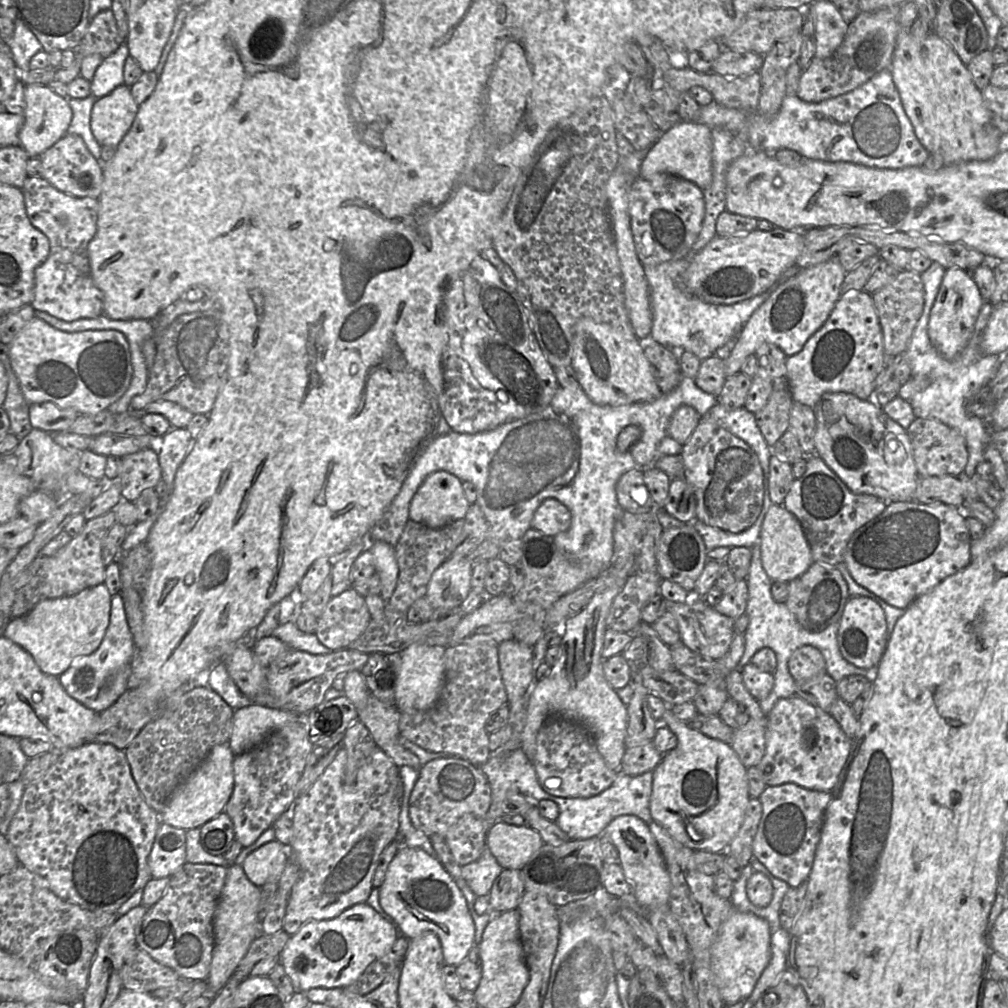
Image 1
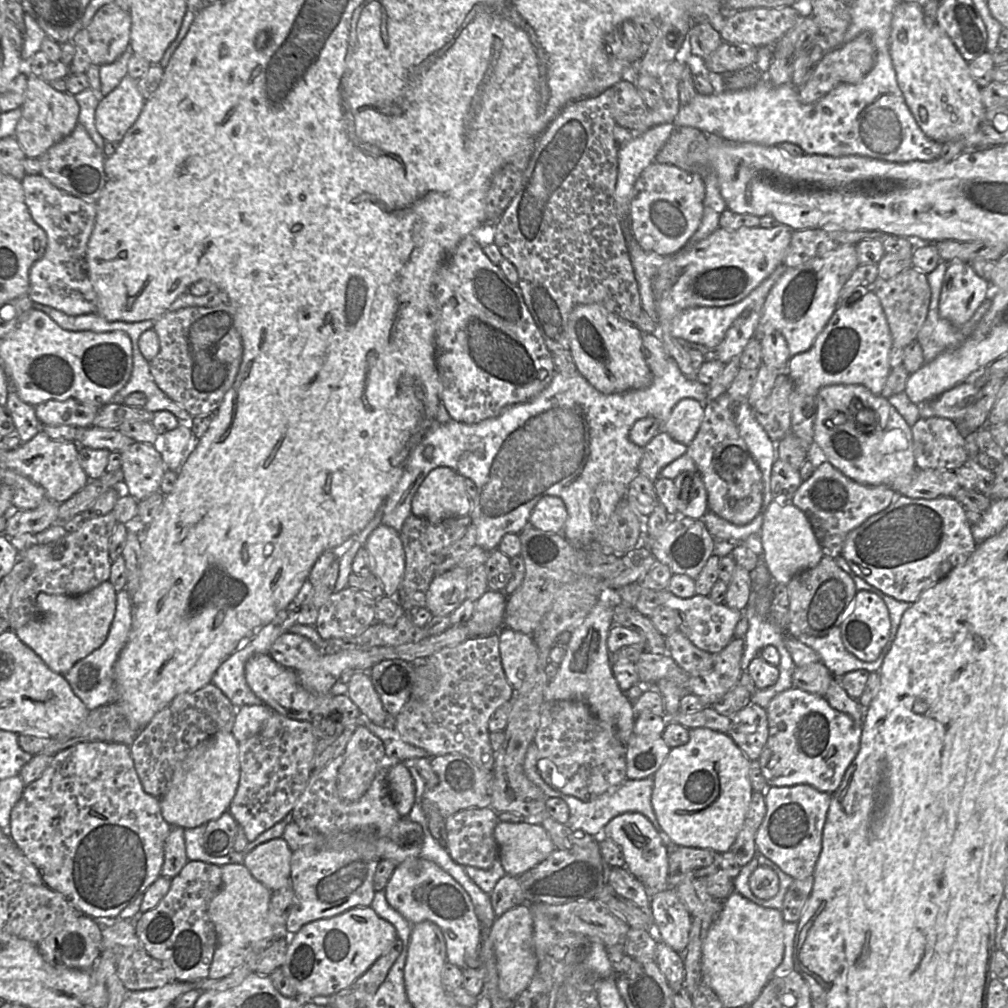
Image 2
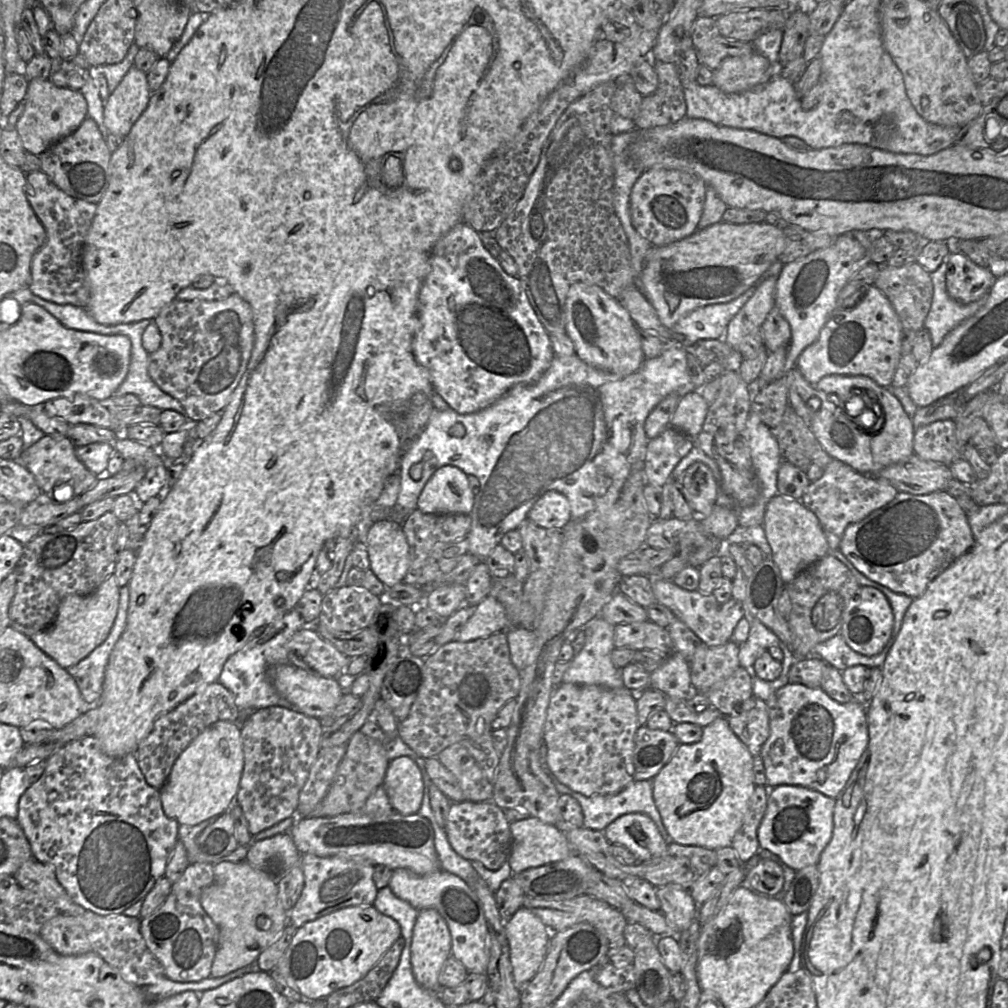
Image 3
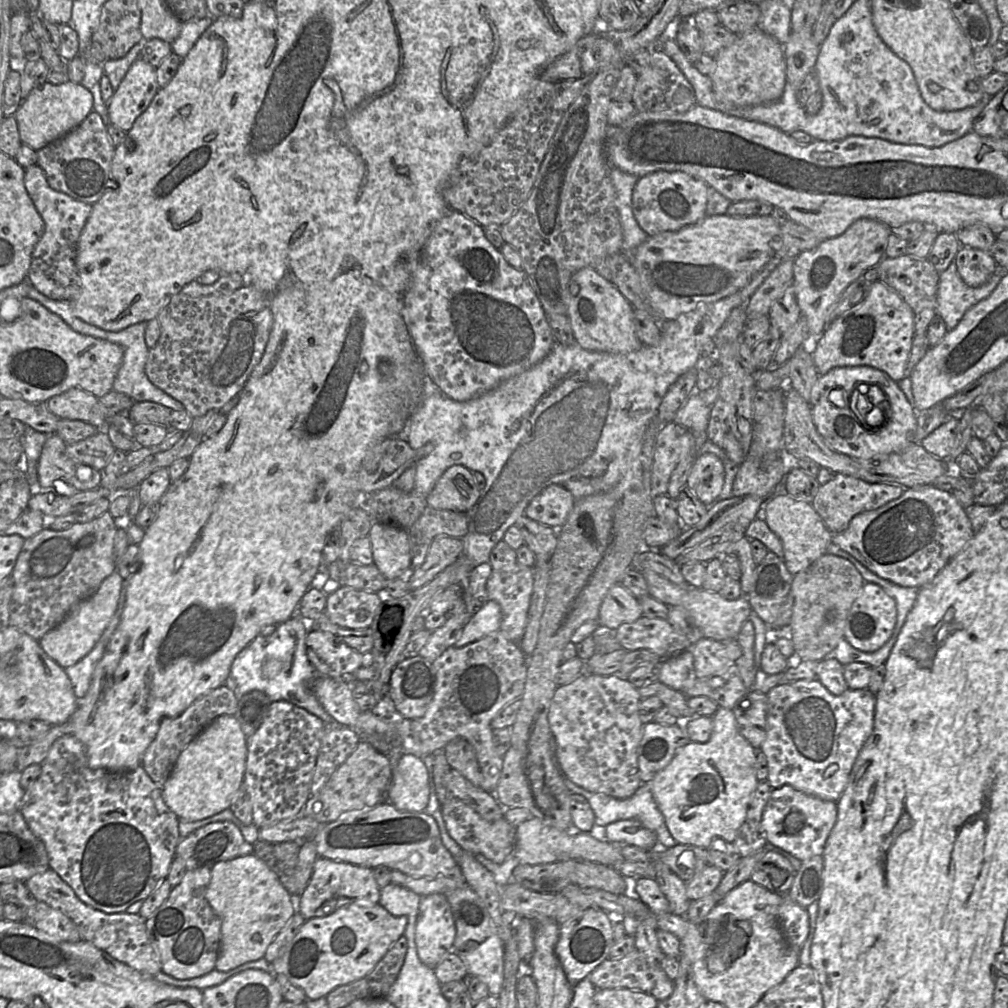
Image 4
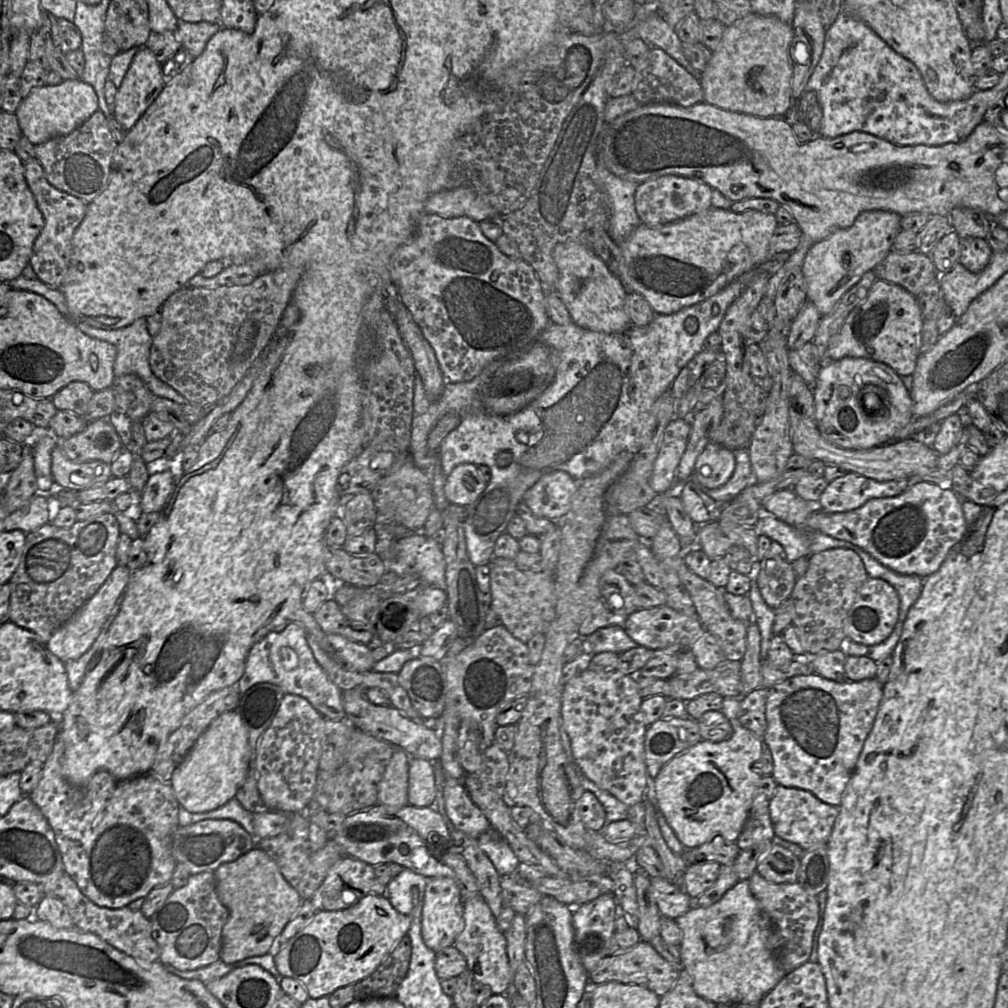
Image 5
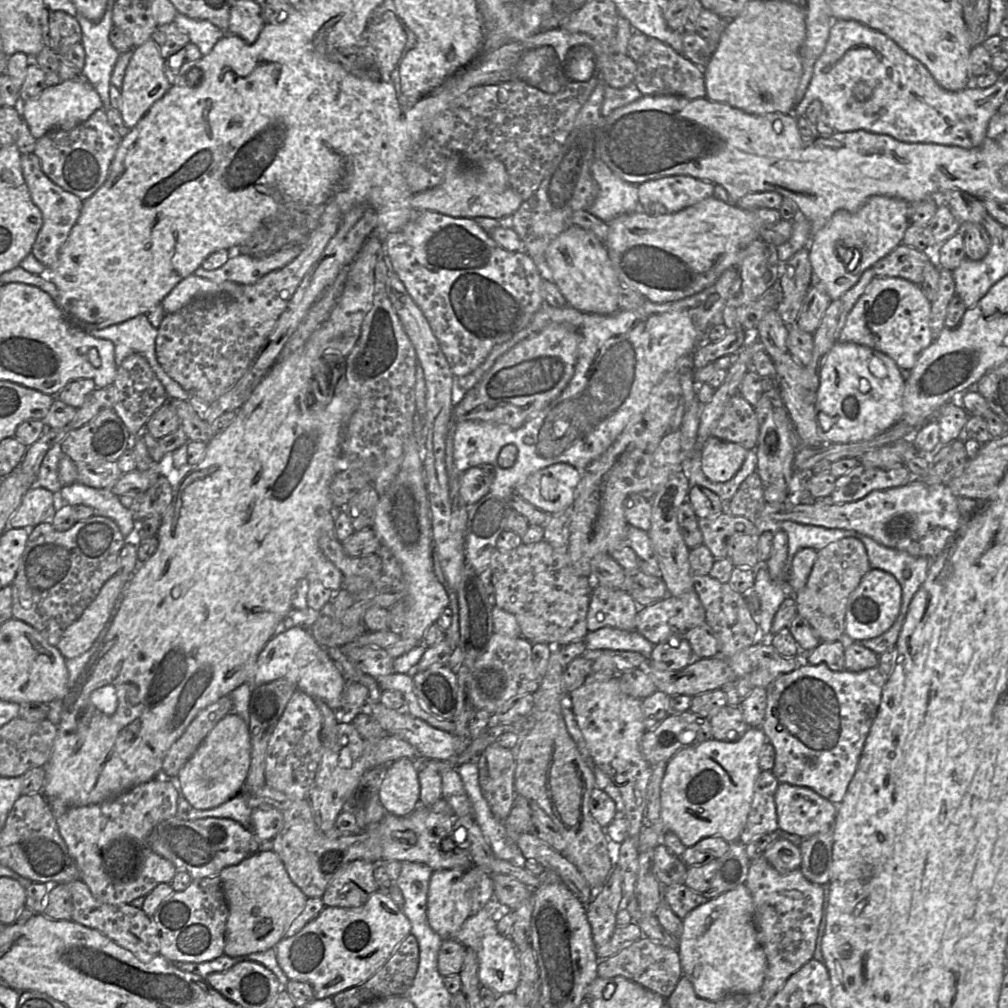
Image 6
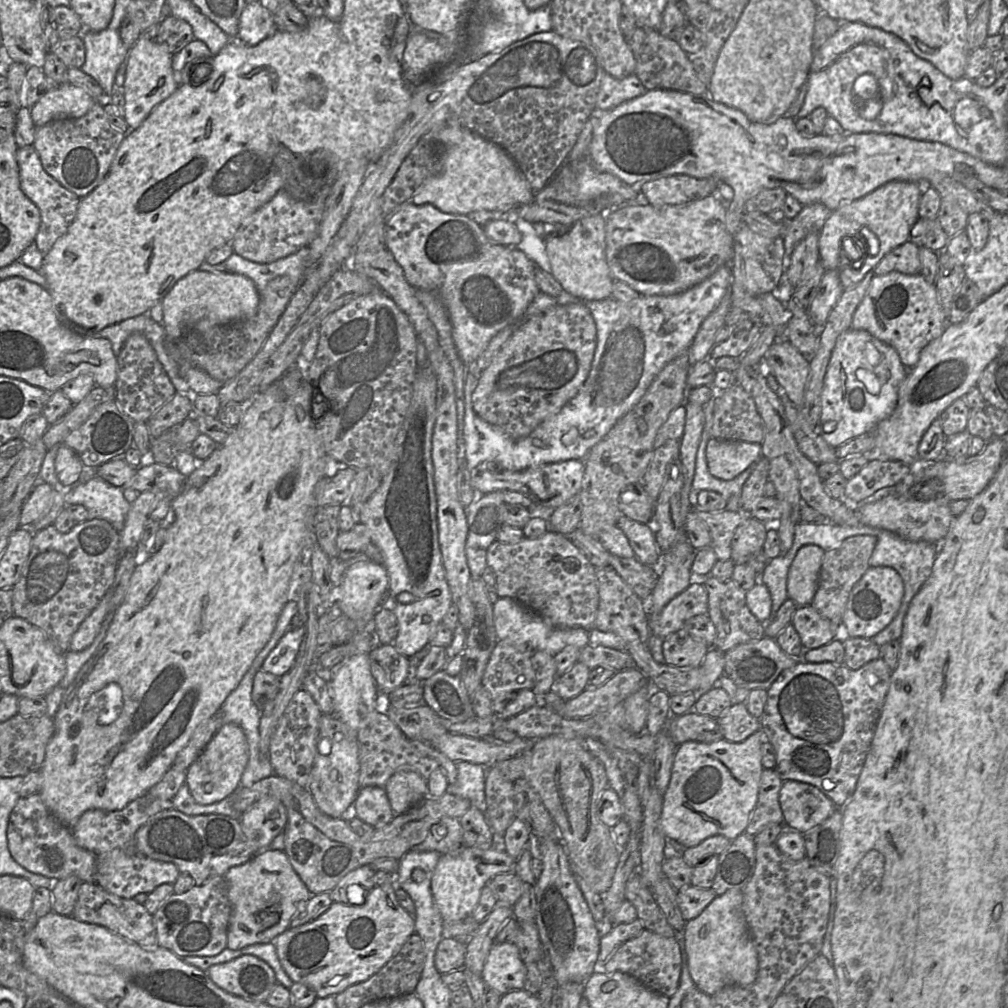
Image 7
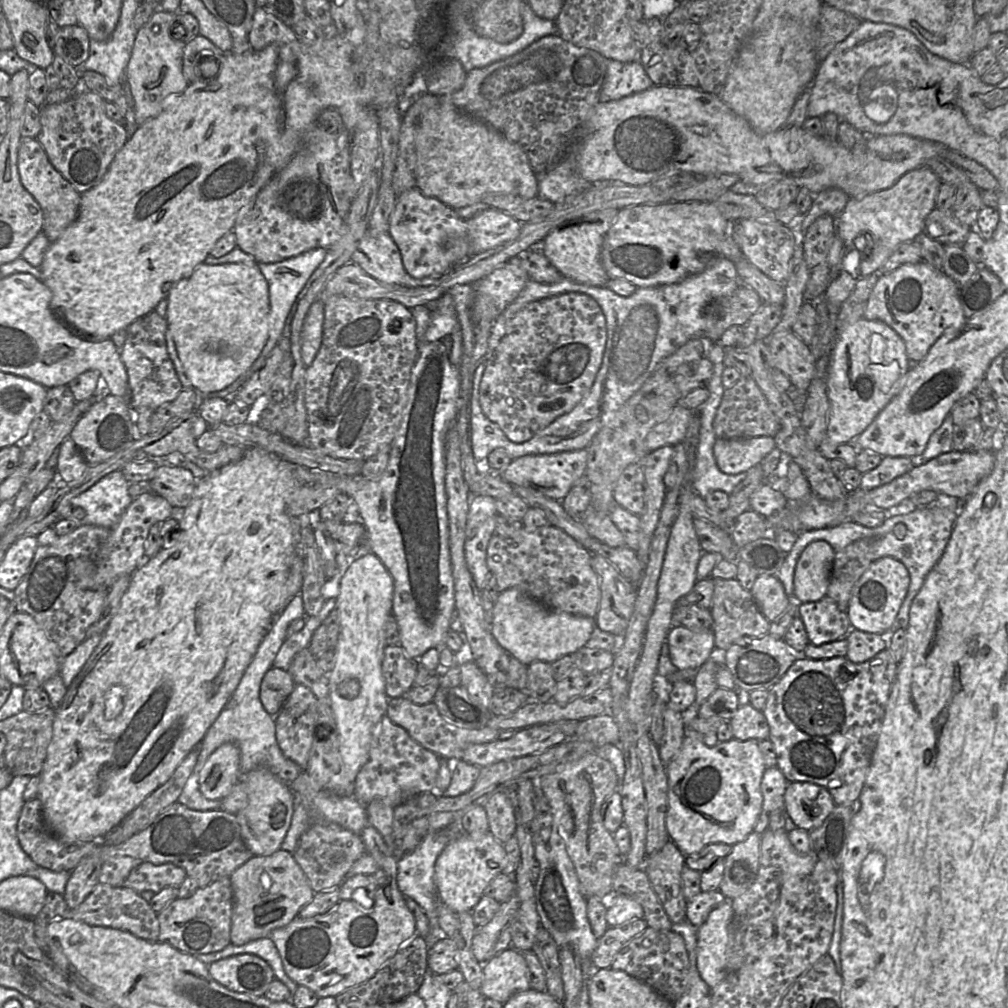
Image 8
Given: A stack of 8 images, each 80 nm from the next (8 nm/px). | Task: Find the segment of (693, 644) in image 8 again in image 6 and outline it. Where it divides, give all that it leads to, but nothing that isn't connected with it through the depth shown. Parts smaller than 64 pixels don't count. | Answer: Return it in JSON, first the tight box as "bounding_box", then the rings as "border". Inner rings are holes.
{"bounding_box":[649,635,694,670],"border":[[[673,635],[667,642],[655,645],[649,661],[659,670],[681,670],[694,659],[689,641],[683,635]]]}

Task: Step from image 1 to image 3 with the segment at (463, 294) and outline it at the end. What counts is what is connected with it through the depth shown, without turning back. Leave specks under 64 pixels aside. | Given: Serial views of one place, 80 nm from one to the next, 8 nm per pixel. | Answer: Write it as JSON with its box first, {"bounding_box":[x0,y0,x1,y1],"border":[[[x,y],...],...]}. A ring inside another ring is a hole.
{"bounding_box":[412,221,554,414],"border":[[[464,221],[458,223],[442,236],[432,249],[429,259],[429,269],[418,295],[417,329],[412,340],[412,351],[417,362],[427,370],[434,390],[451,409],[459,414],[470,414],[481,411],[494,404],[511,388],[536,381],[550,367],[554,357],[550,336],[536,316],[519,278],[506,273],[498,258],[493,257],[485,248],[480,233]]]}

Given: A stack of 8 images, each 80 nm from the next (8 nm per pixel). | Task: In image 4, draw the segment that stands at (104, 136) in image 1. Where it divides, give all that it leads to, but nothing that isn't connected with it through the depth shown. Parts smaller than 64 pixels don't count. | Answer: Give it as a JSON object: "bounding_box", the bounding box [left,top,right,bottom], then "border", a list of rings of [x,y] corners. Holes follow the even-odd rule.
{"bounding_box":[108,53,159,132],"border":[[[139,53],[108,102],[110,123],[128,132],[159,88],[156,68],[143,60]]]}

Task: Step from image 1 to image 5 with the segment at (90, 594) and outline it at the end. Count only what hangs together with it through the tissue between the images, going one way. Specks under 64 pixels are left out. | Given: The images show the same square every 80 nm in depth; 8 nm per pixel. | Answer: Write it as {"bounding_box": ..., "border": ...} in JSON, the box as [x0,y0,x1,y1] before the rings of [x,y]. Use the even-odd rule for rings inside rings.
{"bounding_box":[46,565,132,663],"border":[[[117,565],[98,591],[65,622],[46,643],[47,649],[63,663],[80,658],[97,639],[118,598],[123,595],[132,571]]]}

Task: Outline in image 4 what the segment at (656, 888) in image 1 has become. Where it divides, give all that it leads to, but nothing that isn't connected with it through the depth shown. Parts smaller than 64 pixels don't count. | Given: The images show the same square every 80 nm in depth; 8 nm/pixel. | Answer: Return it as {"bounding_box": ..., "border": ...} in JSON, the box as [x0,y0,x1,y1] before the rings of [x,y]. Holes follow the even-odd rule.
{"bounding_box":[603,819,658,852],"border":[[[633,819],[608,824],[603,829],[603,837],[610,842],[637,846],[647,852],[658,844],[656,834]]]}

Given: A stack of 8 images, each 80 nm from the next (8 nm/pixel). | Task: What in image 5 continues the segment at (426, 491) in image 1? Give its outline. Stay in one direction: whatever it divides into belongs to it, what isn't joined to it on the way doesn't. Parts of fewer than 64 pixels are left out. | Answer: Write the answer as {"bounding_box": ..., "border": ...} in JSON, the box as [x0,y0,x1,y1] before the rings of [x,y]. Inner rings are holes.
{"bounding_box":[444,464,486,507],"border":[[[459,464],[446,476],[444,493],[450,504],[467,507],[486,487],[476,465]]]}

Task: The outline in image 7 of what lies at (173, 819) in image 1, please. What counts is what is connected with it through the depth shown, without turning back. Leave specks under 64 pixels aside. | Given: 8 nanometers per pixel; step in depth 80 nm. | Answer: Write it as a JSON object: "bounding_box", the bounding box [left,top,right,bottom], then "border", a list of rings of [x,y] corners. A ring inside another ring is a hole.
{"bounding_box":[185,723,249,805],"border":[[[234,723],[221,725],[186,770],[185,783],[194,800],[201,805],[210,805],[230,796],[240,786],[248,759],[249,747],[242,728]]]}

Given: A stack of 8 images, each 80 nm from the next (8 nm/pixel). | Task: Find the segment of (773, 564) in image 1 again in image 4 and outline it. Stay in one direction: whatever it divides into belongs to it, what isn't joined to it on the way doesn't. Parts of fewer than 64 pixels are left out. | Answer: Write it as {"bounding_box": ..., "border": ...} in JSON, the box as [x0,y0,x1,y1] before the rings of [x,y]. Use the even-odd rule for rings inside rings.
{"bounding_box":[763,492,833,576],"border":[[[785,492],[777,493],[765,501],[763,521],[780,540],[784,563],[793,576],[825,554],[826,548],[832,542],[833,534],[826,528],[811,503],[797,500]]]}

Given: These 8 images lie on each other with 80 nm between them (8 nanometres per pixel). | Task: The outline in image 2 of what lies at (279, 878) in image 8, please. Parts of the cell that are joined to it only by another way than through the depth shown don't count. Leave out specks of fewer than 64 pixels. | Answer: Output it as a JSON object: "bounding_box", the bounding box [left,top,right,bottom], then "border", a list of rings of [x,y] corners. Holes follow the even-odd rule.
{"bounding_box":[208,863,276,980],"border":[[[243,863],[223,865],[221,873],[221,888],[208,906],[208,916],[217,936],[208,975],[212,980],[222,979],[240,966],[257,942],[276,939],[276,930],[267,919],[272,891],[257,881]]]}

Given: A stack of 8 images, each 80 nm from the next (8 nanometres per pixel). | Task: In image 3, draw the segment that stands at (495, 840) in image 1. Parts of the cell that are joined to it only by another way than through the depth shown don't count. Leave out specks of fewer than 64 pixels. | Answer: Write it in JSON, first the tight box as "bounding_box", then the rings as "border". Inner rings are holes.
{"bounding_box":[507,817,573,874],"border":[[[528,817],[509,824],[512,844],[507,861],[513,874],[518,874],[532,867],[542,866],[565,859],[573,854],[572,846],[563,831],[556,825],[550,825],[541,820]]]}

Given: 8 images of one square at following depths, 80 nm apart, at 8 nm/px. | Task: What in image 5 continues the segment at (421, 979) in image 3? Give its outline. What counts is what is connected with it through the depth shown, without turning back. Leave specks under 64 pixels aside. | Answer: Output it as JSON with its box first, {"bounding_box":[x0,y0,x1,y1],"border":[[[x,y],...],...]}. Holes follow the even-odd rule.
{"bounding_box":[421,878,463,953],"border":[[[452,878],[427,880],[421,911],[421,936],[435,953],[453,945],[462,931],[463,900],[459,886]]]}

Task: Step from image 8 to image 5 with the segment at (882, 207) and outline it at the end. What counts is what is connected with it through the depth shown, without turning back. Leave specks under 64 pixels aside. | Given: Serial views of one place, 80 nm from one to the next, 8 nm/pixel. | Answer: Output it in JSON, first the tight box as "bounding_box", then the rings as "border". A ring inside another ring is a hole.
{"bounding_box":[801,211,901,316],"border":[[[865,211],[859,214],[851,227],[837,230],[810,247],[801,270],[807,300],[816,306],[821,316],[829,314],[840,298],[892,251],[893,242],[901,231],[901,218],[895,212]]]}

